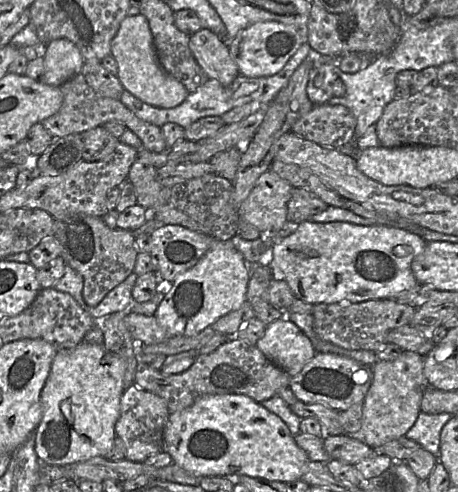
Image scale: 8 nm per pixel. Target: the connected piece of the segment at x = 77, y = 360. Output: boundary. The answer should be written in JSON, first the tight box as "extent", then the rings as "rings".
{"extent":[34,341,125,466],"rings":[[[82,341],[68,350],[58,350],[42,391],[42,419],[34,431],[35,451],[41,462],[51,466],[67,466],[93,457],[105,457],[112,451],[116,437],[115,424],[120,416],[120,400],[124,389],[125,362],[108,351],[104,344]]]}

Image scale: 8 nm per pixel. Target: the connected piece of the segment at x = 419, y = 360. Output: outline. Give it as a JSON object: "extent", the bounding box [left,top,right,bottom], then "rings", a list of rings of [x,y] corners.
{"extent":[352,350,427,449],"rings":[[[407,350],[393,360],[378,360],[373,366],[373,373],[371,386],[363,402],[362,426],[358,434],[352,437],[375,449],[404,436],[414,425],[421,411],[427,381],[424,376],[424,356]]]}

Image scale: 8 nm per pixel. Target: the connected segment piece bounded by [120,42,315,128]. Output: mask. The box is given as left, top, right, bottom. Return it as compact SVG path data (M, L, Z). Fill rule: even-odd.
M303 43L282 70L273 76L249 78L239 73L230 86L224 86L218 80L209 79L196 92L189 93L184 102L174 108L159 108L152 106L135 97L125 89L122 92L120 100L130 111L143 121L154 124L158 127L162 127L166 123L175 123L183 128L187 128L201 118L209 116L221 117L233 108L242 106L251 101L258 101L262 104L271 104L279 92L286 87L290 77L300 64L312 56L312 52L315 51L313 51L309 43Z

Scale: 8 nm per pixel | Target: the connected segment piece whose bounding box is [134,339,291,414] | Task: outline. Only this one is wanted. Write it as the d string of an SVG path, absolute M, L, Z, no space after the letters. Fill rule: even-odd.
M240 339L227 341L210 354L198 355L192 366L179 374L164 375L161 371L154 369L151 364L139 363L134 378L135 385L163 398L167 403L170 414L190 407L198 398L204 395L241 394L261 403L278 395L282 388L289 387L290 381L291 376L270 361L256 345L249 345Z

